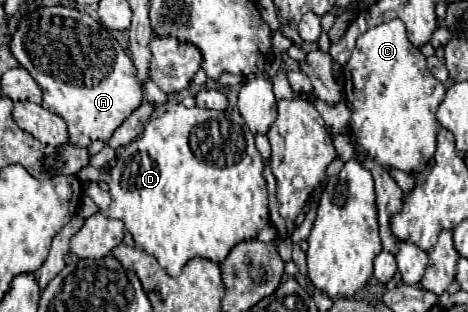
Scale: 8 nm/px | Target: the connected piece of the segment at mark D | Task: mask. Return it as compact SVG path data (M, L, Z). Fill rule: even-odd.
M172 104L162 116L152 118L142 136L130 142L116 156L108 182L112 204L104 214L122 220L136 246L152 254L174 278L192 258L206 258L220 264L236 244L256 238L256 234L268 224L268 194L262 170L262 156L256 150L254 136L250 128L246 128L240 112L232 108L218 112Z

